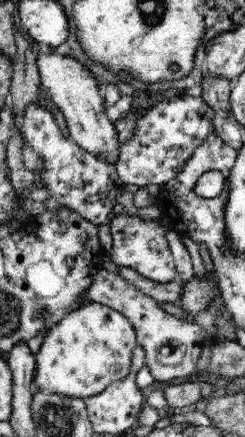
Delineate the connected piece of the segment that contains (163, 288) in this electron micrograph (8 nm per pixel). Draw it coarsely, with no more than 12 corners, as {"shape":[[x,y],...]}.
{"shape":[[129,267],[118,273],[158,303],[175,303],[183,280],[160,283]]}

